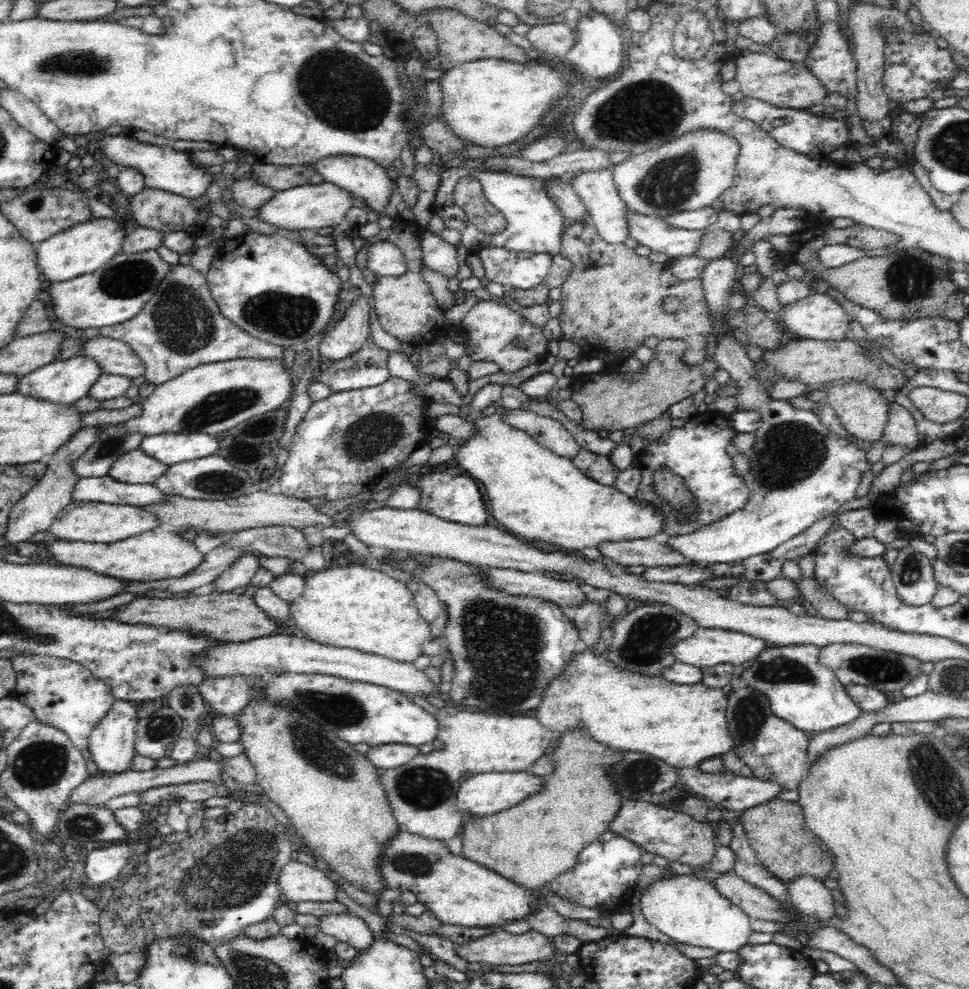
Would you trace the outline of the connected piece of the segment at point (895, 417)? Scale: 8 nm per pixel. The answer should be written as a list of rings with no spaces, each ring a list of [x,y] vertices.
[[[896,401],[889,402],[888,420],[881,441],[886,446],[901,445],[910,448],[913,452],[922,446],[918,433],[917,422],[912,413]]]

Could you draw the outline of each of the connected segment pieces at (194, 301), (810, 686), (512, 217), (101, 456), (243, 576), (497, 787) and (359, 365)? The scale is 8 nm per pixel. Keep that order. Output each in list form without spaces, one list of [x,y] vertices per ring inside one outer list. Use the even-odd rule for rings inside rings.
[[[177,263],[171,265],[168,274],[159,282],[156,292],[148,302],[140,309],[140,312],[129,318],[126,322],[112,326],[99,328],[101,337],[113,338],[122,341],[136,353],[136,356],[144,365],[144,378],[155,385],[164,384],[185,370],[215,362],[229,361],[236,358],[283,358],[285,346],[270,344],[254,338],[251,334],[236,326],[227,316],[224,316],[218,308],[217,302],[212,298],[207,277],[202,272],[194,269],[192,265]]]
[[[808,643],[779,647],[770,645],[761,650],[747,667],[744,666],[740,677],[741,686],[749,686],[768,697],[772,714],[800,731],[818,734],[852,724],[851,722],[860,716],[861,708],[848,696],[845,685],[837,679],[833,670],[820,663],[820,650],[820,647]]]
[[[448,164],[441,171],[438,171],[440,186],[436,191],[433,202],[434,212],[442,218],[445,228],[452,228],[460,232],[462,246],[471,251],[491,247],[514,252],[548,253],[555,257],[561,250],[561,234],[565,231],[567,221],[556,206],[556,203],[546,194],[543,184],[550,179],[562,179],[562,181],[571,184],[575,174],[576,172],[549,178],[533,178],[516,176],[507,172],[472,170],[471,168],[467,169],[462,166],[452,167]],[[463,176],[475,178],[481,184],[481,189],[487,201],[506,217],[507,225],[502,232],[498,234],[480,232],[467,219],[465,212],[455,203],[453,197],[455,185]]]
[[[120,422],[98,424],[98,439],[74,462],[72,471],[83,478],[108,475],[112,464],[126,452],[140,448],[144,440],[139,432],[127,432]]]
[[[244,552],[240,558],[236,558],[234,564],[224,570],[212,584],[214,593],[237,592],[250,585],[253,576],[260,568],[260,555],[262,554]]]
[[[480,772],[473,774],[460,785],[457,792],[457,807],[467,817],[486,816],[498,814],[502,810],[508,810],[516,804],[520,804],[538,790],[544,788],[544,777],[524,772]]]
[[[369,335],[358,352],[330,362],[320,376],[320,382],[327,384],[334,393],[378,386],[390,378],[386,365],[388,353],[378,347]]]

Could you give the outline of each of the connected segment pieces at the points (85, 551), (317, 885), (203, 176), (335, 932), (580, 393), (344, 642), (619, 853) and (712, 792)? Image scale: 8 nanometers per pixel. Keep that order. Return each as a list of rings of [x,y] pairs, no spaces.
[[[160,527],[153,528],[152,530],[148,530],[130,538],[124,538],[124,540],[118,542],[70,542],[56,539],[52,544],[47,545],[45,551],[50,552],[60,565],[75,566],[85,569],[90,568],[93,572],[120,578],[128,582],[152,582],[180,578],[188,574],[188,571],[191,571],[194,567],[200,566],[201,560],[205,557],[196,549],[196,546],[193,545],[192,542],[182,537],[182,535],[178,535],[174,531],[167,532]]]
[[[298,860],[284,865],[278,877],[283,900],[295,902],[336,902],[336,885],[324,871]]]
[[[106,135],[98,138],[99,150],[114,164],[126,168],[129,166],[142,173],[147,187],[171,192],[186,198],[204,195],[213,180],[214,170],[202,168],[192,163],[187,151],[179,151],[171,147],[151,145],[138,141],[131,135]]]
[[[332,913],[320,917],[320,931],[335,937],[354,947],[358,952],[370,950],[370,944],[376,940],[374,933],[368,928],[362,918],[356,918],[348,913]]]
[[[710,332],[705,338],[705,351],[707,355],[703,362],[696,365],[688,365],[682,361],[684,356],[685,341],[676,338],[664,338],[659,340],[656,349],[656,360],[644,363],[633,381],[624,381],[615,374],[583,374],[571,377],[571,399],[576,402],[581,410],[581,420],[578,422],[586,430],[624,430],[637,427],[639,424],[657,419],[672,404],[688,398],[691,394],[701,396],[704,384],[708,376],[713,374],[719,364],[715,361],[717,334]]]
[[[364,564],[326,566],[306,579],[301,596],[289,603],[293,630],[304,639],[328,646],[354,648],[396,662],[414,662],[423,654],[422,644],[432,636],[406,585]]]
[[[608,830],[580,851],[576,864],[568,872],[550,881],[549,890],[574,904],[596,908],[603,913],[617,913],[636,900],[638,895],[634,889],[642,866],[642,849],[635,842]]]
[[[682,767],[678,769],[678,776],[684,784],[691,787],[700,797],[707,799],[711,805],[718,806],[720,809],[748,810],[764,802],[774,799],[774,796],[782,792],[778,782],[760,780],[759,778],[746,777],[741,775],[731,775],[722,773],[707,773],[696,767]]]

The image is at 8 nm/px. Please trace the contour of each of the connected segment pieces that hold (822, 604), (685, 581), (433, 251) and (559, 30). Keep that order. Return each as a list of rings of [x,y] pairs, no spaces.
[[[804,577],[794,582],[801,590],[801,596],[807,600],[808,604],[818,610],[818,614],[822,618],[848,620],[848,608],[844,606],[844,603],[840,603],[836,598],[833,598],[832,594],[829,594],[824,586],[821,586],[816,580]]]
[[[693,564],[686,566],[654,566],[646,567],[641,573],[642,579],[648,582],[674,583],[680,585],[696,586],[707,580],[714,580],[722,577],[714,577],[709,568],[700,568]]]
[[[426,229],[422,235],[421,250],[423,254],[423,264],[430,270],[439,272],[446,278],[454,278],[458,274],[457,248],[444,242],[436,233]]]
[[[576,23],[532,25],[526,32],[526,40],[532,42],[534,48],[548,54],[565,55],[576,42]]]

